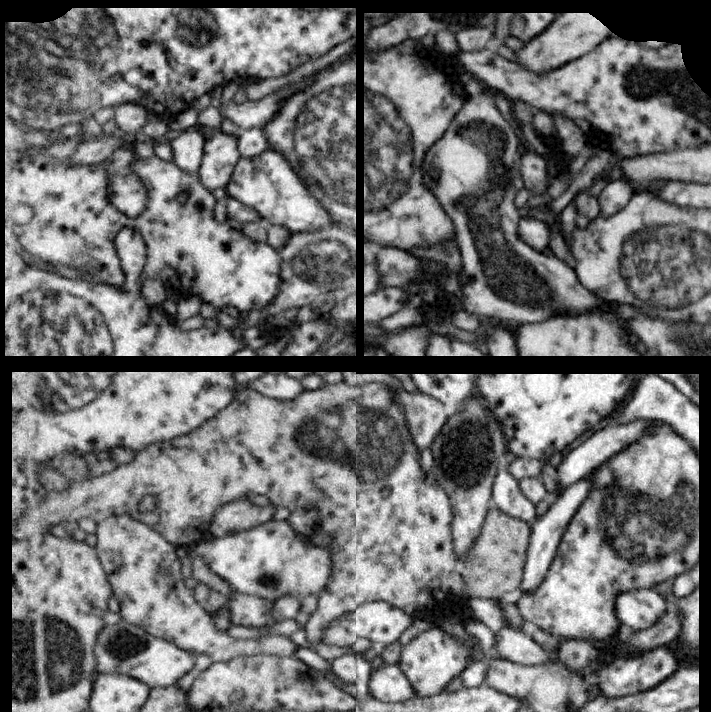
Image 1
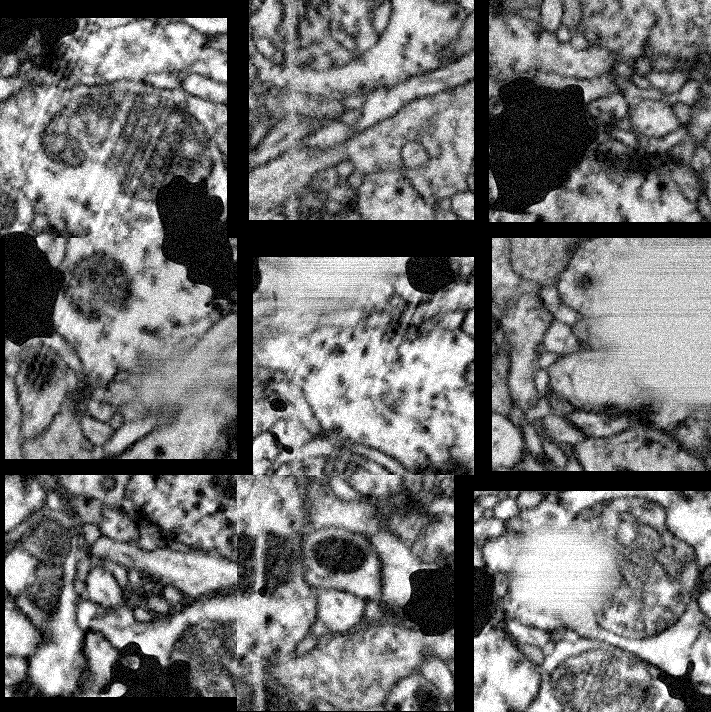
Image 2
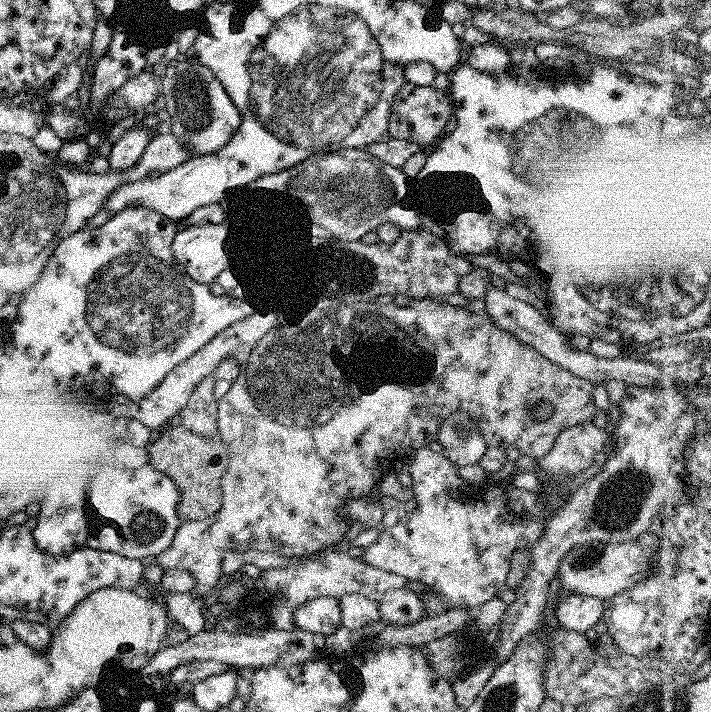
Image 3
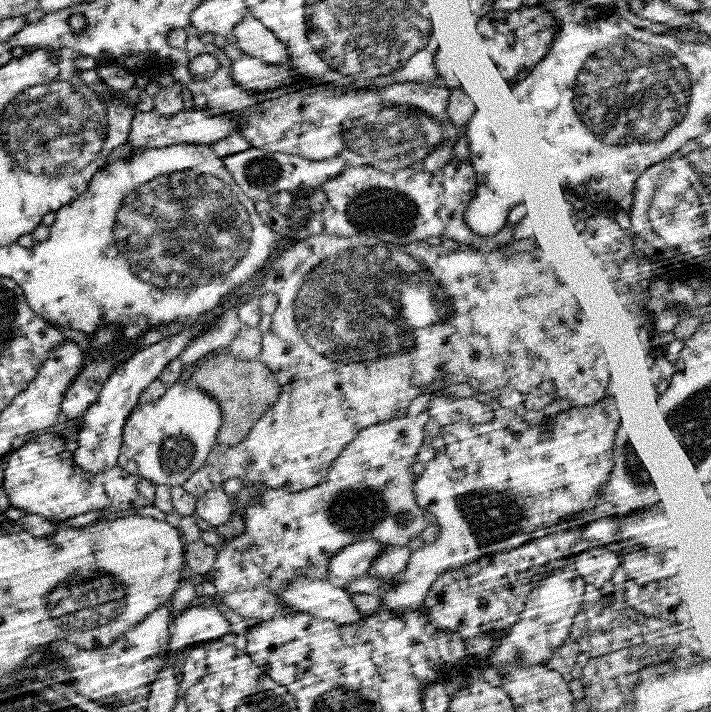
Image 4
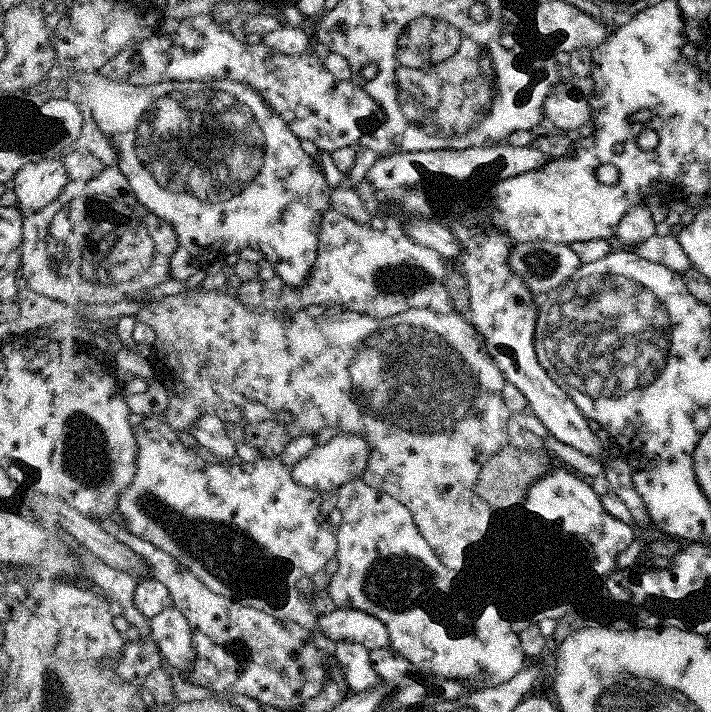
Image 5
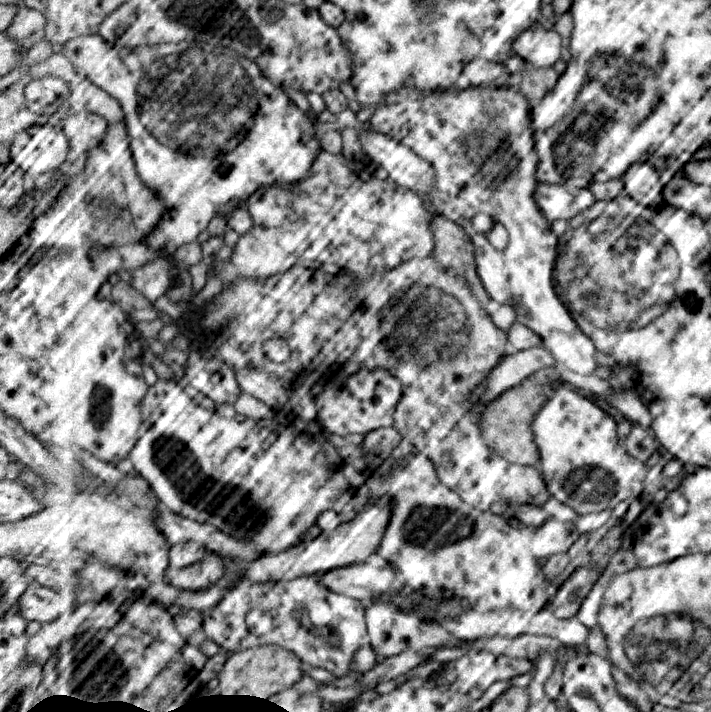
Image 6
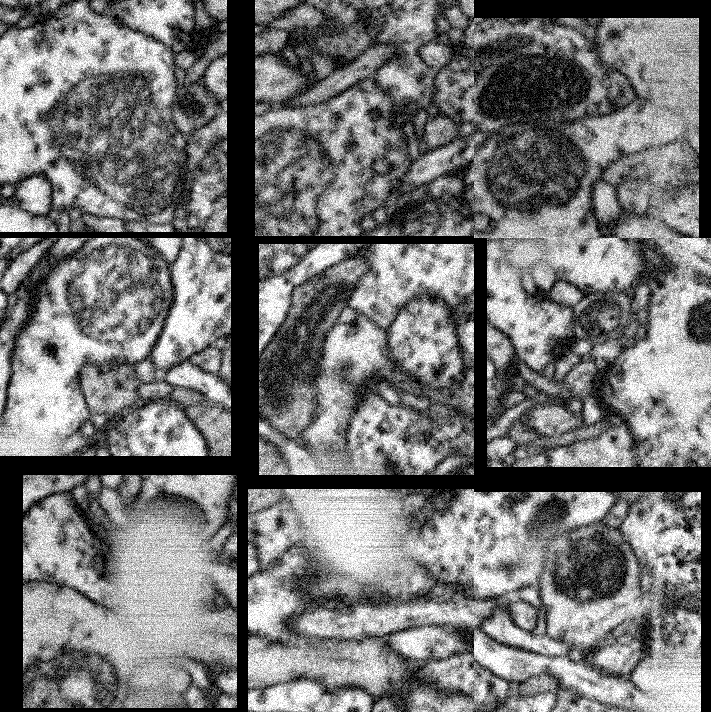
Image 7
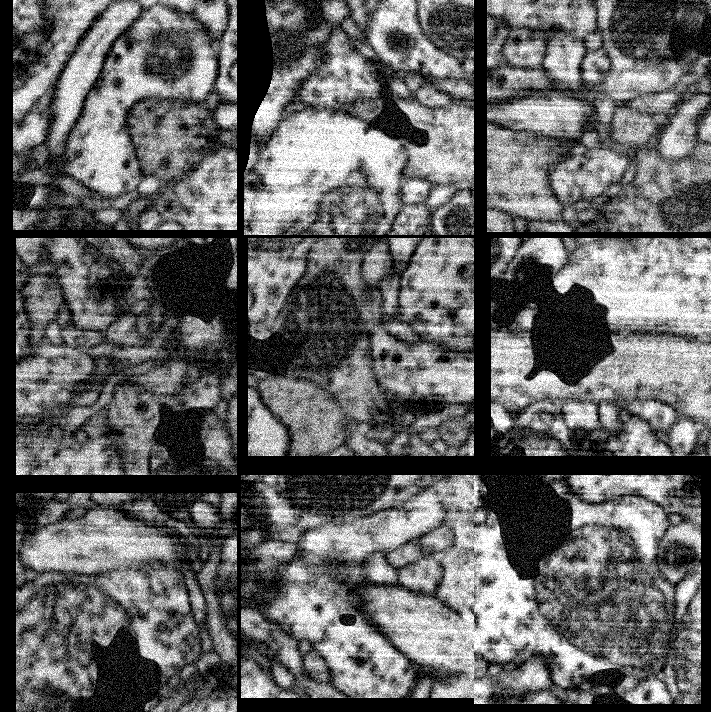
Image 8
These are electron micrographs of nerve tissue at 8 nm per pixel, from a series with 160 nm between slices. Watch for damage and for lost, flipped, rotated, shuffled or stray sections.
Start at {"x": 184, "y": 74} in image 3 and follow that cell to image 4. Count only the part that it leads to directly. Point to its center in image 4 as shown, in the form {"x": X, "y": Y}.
{"x": 254, "y": 41}

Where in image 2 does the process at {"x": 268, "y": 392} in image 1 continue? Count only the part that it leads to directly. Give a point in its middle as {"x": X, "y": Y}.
{"x": 386, "y": 102}

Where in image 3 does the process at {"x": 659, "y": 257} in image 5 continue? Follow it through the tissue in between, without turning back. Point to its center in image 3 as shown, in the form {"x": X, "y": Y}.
{"x": 260, "y": 48}

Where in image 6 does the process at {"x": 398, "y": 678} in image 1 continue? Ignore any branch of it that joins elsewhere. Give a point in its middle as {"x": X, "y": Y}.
{"x": 377, "y": 578}

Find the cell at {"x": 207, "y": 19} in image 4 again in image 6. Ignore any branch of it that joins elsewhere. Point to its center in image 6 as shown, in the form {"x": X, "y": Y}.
{"x": 540, "y": 46}

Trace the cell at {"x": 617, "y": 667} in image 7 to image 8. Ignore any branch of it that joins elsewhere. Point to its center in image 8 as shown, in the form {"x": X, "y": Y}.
{"x": 677, "y": 142}

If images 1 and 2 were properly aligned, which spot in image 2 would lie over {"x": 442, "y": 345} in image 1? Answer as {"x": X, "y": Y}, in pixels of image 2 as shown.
{"x": 218, "y": 56}

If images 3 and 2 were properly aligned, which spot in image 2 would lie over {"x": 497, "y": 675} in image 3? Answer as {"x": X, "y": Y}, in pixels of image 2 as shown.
{"x": 429, "y": 673}

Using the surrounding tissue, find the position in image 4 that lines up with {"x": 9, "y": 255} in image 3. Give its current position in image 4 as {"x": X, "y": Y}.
{"x": 57, "y": 173}

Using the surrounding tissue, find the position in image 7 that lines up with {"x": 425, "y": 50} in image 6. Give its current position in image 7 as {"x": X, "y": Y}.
{"x": 342, "y": 91}

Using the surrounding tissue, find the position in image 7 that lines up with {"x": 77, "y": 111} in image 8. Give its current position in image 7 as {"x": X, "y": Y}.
{"x": 15, "y": 345}

